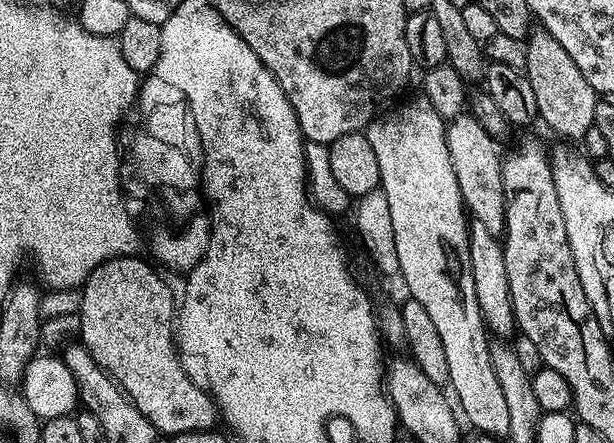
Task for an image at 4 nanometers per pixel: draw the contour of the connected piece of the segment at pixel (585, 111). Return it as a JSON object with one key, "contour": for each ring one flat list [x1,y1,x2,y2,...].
{"contour":[[542,30,534,32,526,37,524,56,529,86,533,86,537,98,538,119,544,120,564,141,582,141,585,130,595,126,596,90,589,86,585,74,577,70,577,62,565,54,565,46,557,38]]}

